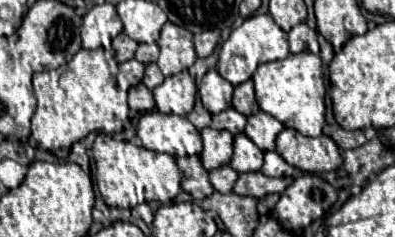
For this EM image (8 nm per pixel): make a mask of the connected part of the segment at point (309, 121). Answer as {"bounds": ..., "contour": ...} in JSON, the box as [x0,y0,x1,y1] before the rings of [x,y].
{"bounds":[253,51,325,137],"contour":[[[309,51],[289,55],[283,61],[271,61],[257,67],[253,75],[259,107],[307,137],[319,137],[325,125],[325,79],[321,71],[321,59]]]}

